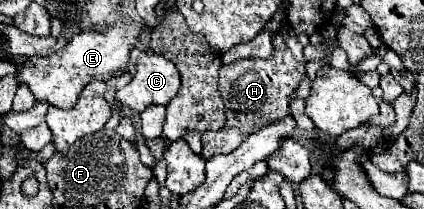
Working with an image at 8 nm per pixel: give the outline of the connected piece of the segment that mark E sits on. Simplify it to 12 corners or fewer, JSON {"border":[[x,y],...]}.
{"border":[[147,27],[81,31],[17,73],[35,101],[71,109],[129,63]]}

